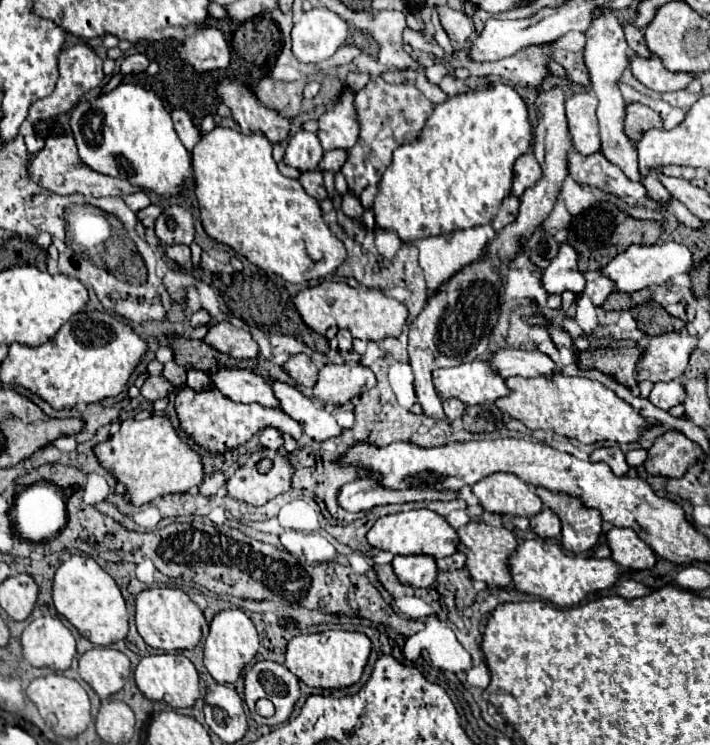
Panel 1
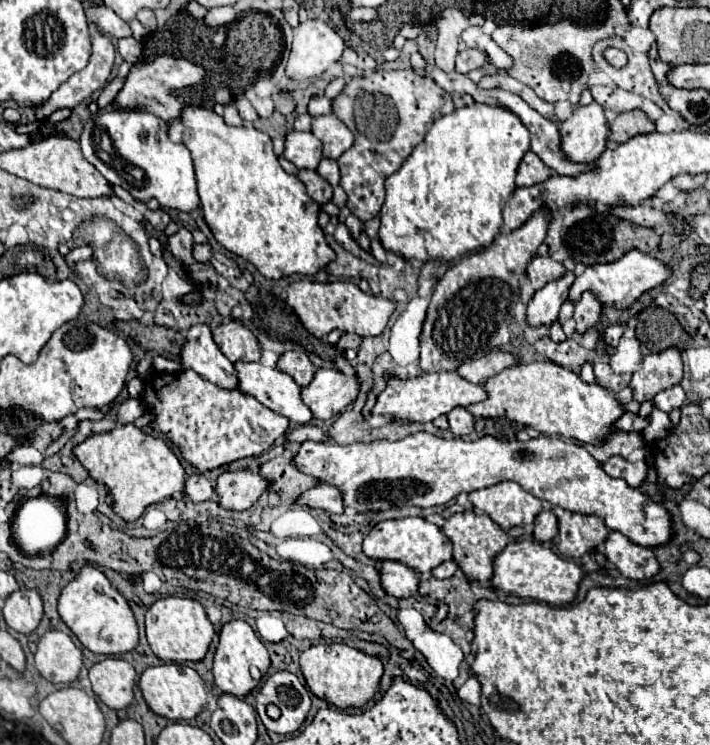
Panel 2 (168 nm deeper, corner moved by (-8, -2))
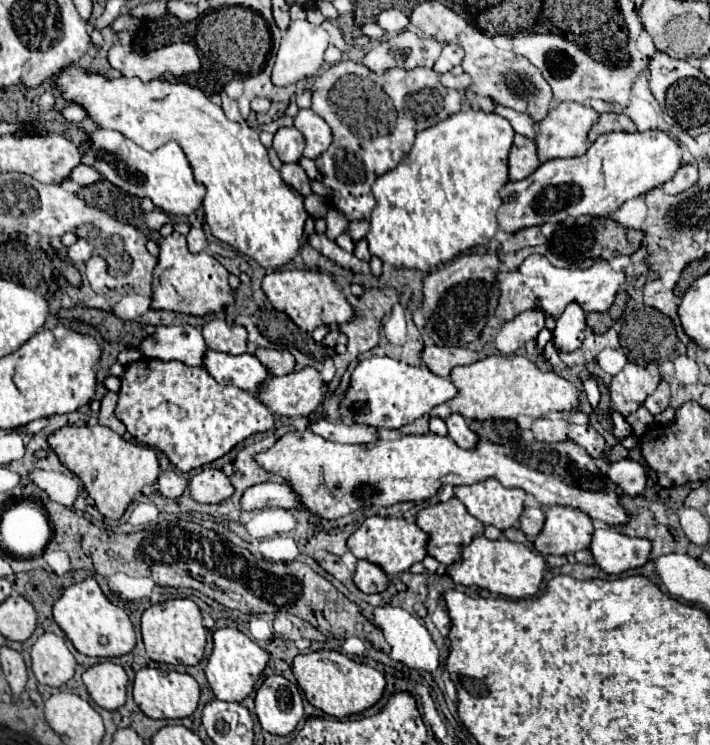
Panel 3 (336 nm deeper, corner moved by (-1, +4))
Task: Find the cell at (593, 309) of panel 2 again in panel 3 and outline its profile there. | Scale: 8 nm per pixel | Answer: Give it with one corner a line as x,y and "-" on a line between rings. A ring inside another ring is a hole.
570,303
556,321
556,327
552,331
552,343
562,353
576,351
584,341
584,331
586,331
586,313
578,303

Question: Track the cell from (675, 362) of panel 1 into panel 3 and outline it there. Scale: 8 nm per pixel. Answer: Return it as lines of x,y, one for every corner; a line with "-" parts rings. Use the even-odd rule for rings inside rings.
626,363
626,367
616,377
612,377
612,383
608,387
610,409
628,417
646,401
648,395
654,393
658,383
660,373
656,363
650,363
646,367

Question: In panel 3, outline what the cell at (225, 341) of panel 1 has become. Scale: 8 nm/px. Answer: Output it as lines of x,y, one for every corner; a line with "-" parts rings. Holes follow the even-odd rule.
212,319
202,327
202,337
206,345
214,351
242,355
246,353
246,329
240,325
226,325
224,319

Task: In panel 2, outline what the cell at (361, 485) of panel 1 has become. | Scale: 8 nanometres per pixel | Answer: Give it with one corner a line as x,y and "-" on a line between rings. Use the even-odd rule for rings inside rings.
321,483
313,489
309,489
307,493
303,493
299,497
299,503
305,503
309,507
321,507
329,513
343,513
343,493
339,491
339,487
331,487
329,483

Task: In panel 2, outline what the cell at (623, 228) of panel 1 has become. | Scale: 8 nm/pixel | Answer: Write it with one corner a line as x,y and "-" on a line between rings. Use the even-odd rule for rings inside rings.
593,213
591,217
587,217
587,219
575,223
573,227
569,227
563,241
569,247
569,253
575,261
581,261
585,265
595,265
595,263
611,263
615,259
621,259
629,249
639,249
643,253
653,253
659,247
661,237
649,227
635,225
631,221
615,217
611,213

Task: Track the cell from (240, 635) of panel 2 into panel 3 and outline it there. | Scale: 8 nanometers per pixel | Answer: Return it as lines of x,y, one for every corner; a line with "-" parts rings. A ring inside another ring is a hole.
224,627
214,631
214,651
206,665
208,683
220,701
244,701
252,691
256,681
260,679
262,671
266,669
268,653
260,649
252,639
240,633
234,627

